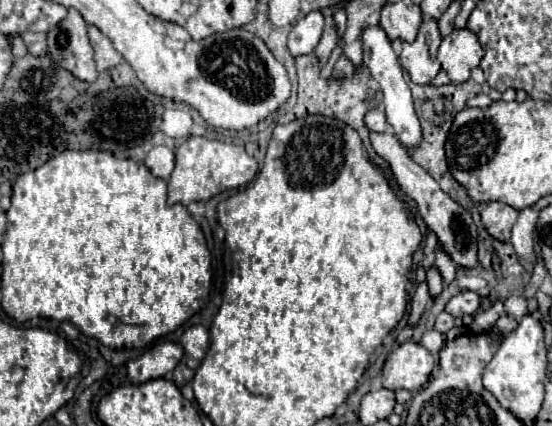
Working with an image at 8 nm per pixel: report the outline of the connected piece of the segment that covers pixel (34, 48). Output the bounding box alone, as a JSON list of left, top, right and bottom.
[21,33,47,57]

